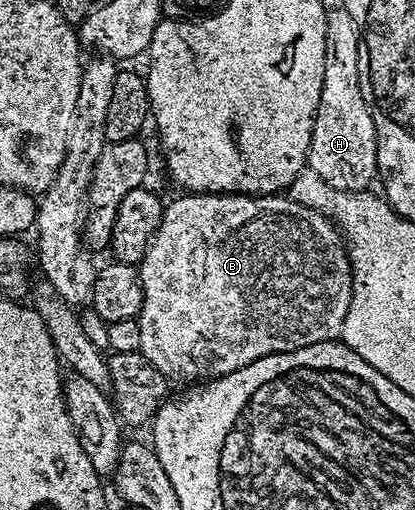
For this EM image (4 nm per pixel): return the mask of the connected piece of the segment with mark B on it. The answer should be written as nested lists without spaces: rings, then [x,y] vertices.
[[[187,192],[182,195],[184,198],[175,198],[172,202],[168,201],[163,208],[163,215],[159,221],[159,226],[155,229],[155,237],[152,238],[143,259],[139,261],[137,267],[139,271],[139,283],[143,289],[143,303],[139,309],[139,327],[141,328],[141,344],[138,353],[145,356],[145,360],[149,360],[149,364],[153,364],[153,368],[157,368],[157,372],[164,374],[169,380],[175,378],[179,382],[187,382],[183,384],[195,384],[200,380],[214,380],[233,372],[237,368],[245,368],[245,364],[253,364],[253,360],[261,360],[270,354],[284,354],[285,352],[293,352],[297,348],[305,348],[312,346],[318,342],[334,342],[343,333],[343,325],[345,324],[345,312],[349,312],[349,300],[351,299],[351,255],[349,247],[342,234],[339,233],[339,227],[334,225],[330,218],[326,218],[319,210],[314,210],[308,206],[303,206],[299,202],[295,202],[292,198],[286,196],[252,196],[250,194],[197,194]]]

